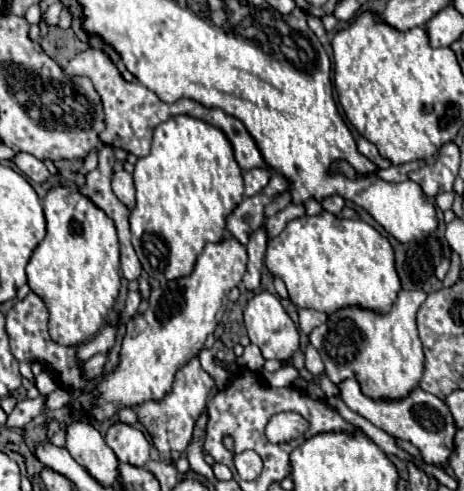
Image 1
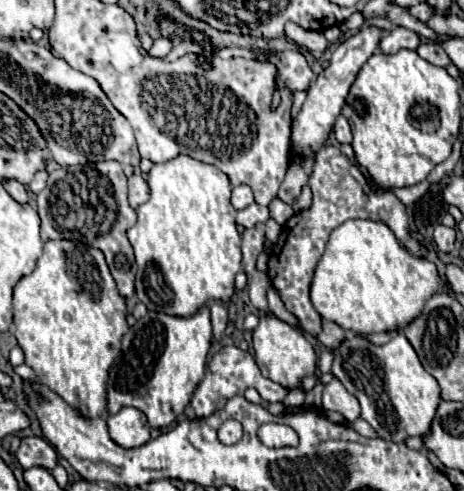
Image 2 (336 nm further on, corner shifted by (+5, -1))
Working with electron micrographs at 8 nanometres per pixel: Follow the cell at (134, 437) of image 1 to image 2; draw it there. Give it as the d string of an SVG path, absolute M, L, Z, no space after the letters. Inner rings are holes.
M132 406L120 408L120 412L108 416L106 422L112 440L124 448L136 448L150 440L150 424L146 416Z

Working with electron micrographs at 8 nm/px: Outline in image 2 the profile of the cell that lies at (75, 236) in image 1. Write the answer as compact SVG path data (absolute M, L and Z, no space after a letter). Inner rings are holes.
M46 242L34 272L24 276L14 288L14 324L18 346L24 350L24 362L34 370L38 382L48 386L86 418L106 416L106 378L114 358L120 354L120 342L128 324L124 298L116 290L104 254L80 242Z

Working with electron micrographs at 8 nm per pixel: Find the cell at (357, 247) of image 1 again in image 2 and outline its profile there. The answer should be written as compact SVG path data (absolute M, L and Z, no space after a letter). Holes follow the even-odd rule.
M348 220L338 226L316 266L310 298L324 320L332 320L356 334L402 332L426 304L426 298L442 290L436 264L404 250L392 230L374 220Z

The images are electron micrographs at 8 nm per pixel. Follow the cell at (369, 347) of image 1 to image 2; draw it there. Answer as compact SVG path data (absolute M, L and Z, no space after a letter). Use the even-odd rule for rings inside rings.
M348 334L334 352L332 374L358 398L360 416L382 440L404 442L410 436L426 438L430 434L430 424L442 400L440 386L436 378L424 370L404 334L396 334L384 346L374 346L358 334Z

